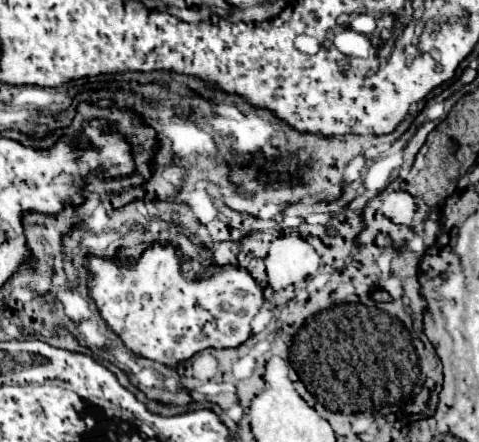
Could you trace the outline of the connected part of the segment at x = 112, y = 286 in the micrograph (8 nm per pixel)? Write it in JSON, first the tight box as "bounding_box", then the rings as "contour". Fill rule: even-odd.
{"bounding_box":[89,243,263,367],"contour":[[[155,243],[151,249],[147,249],[131,267],[119,267],[119,265],[115,265],[115,261],[111,261],[111,259],[91,257],[91,259],[89,259],[89,269],[91,269],[91,275],[93,275],[91,285],[89,285],[89,291],[91,291],[89,295],[95,299],[97,309],[99,309],[101,317],[107,321],[107,325],[111,327],[111,331],[117,333],[117,335],[123,339],[125,347],[131,349],[133,353],[137,353],[137,355],[141,355],[141,357],[147,357],[147,359],[151,359],[151,361],[165,363],[165,365],[169,365],[169,367],[173,367],[173,365],[177,365],[177,363],[181,363],[181,361],[193,357],[195,353],[199,353],[199,351],[203,351],[203,349],[207,349],[207,347],[237,347],[237,345],[241,345],[241,343],[251,335],[251,319],[257,315],[257,311],[259,311],[261,305],[263,305],[263,291],[261,291],[261,287],[253,281],[253,277],[251,277],[247,271],[237,269],[237,267],[231,267],[231,265],[227,265],[227,267],[215,267],[215,265],[213,265],[213,267],[209,269],[209,277],[205,277],[205,279],[201,279],[201,281],[185,281],[183,275],[181,275],[181,269],[179,269],[179,259],[175,257],[175,249],[173,249],[173,247],[163,247],[161,243]]]}

